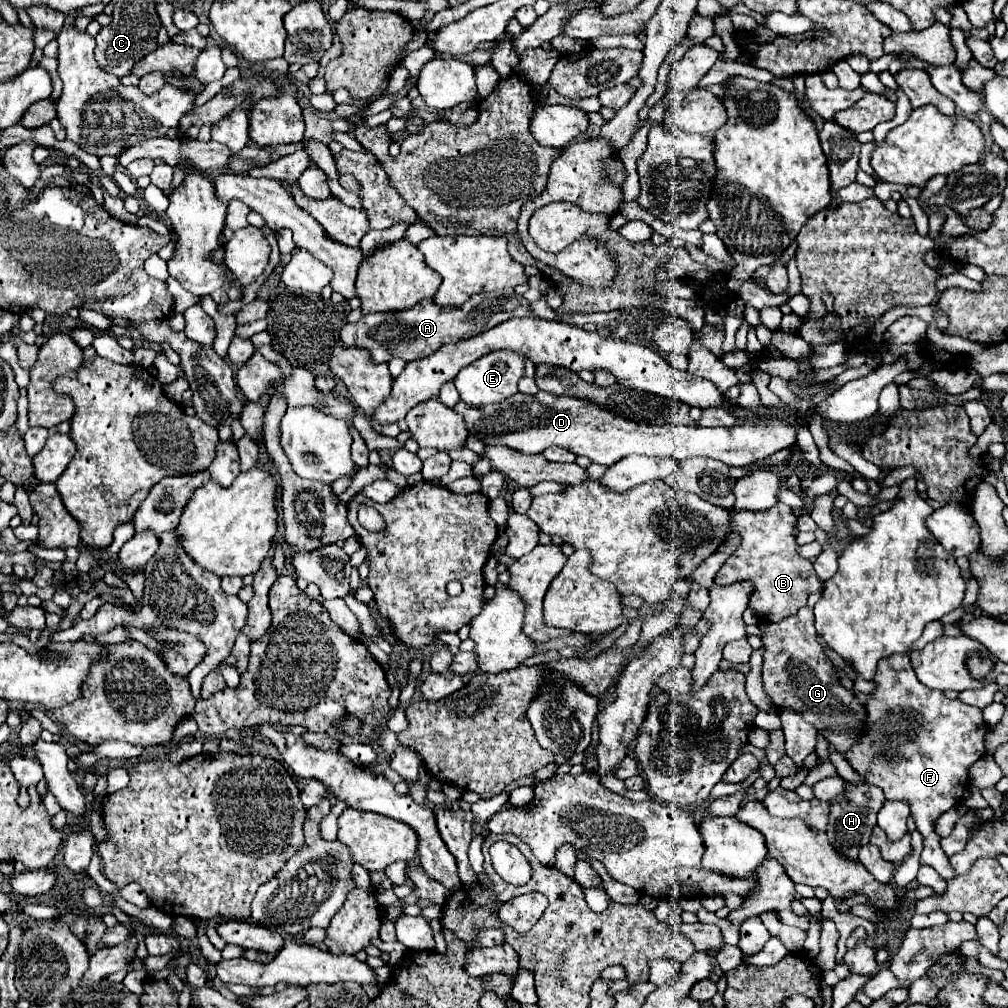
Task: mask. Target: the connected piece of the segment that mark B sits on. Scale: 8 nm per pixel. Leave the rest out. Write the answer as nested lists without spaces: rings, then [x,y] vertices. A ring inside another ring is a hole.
[[[778,502],[770,510],[762,512],[734,508],[726,510],[730,514],[730,530],[726,530],[726,538],[718,542],[718,548],[722,548],[732,534],[740,536],[740,544],[716,572],[716,584],[726,586],[742,580],[752,580],[756,584],[756,590],[752,592],[748,606],[764,622],[780,622],[788,616],[794,616],[802,606],[806,606],[810,594],[822,592],[822,580],[818,580],[810,560],[798,554],[798,544],[794,538],[796,516],[792,514],[790,506]]]

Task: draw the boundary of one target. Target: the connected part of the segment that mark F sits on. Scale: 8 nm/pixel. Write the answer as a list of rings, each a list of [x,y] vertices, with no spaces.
[[[892,654],[878,662],[874,676],[876,690],[866,706],[866,726],[854,742],[854,750],[844,756],[866,784],[880,786],[886,800],[906,800],[912,808],[916,828],[924,836],[920,864],[934,868],[946,882],[954,878],[954,868],[940,848],[940,836],[934,834],[934,822],[946,810],[960,802],[968,768],[984,756],[984,736],[988,726],[982,710],[950,700],[940,690],[930,690],[916,678],[908,654]]]

